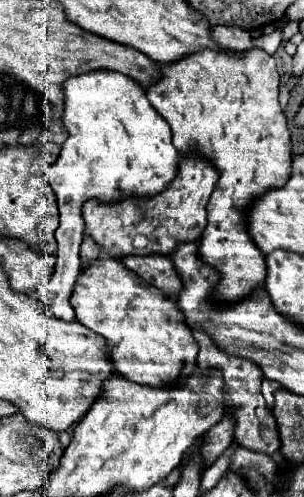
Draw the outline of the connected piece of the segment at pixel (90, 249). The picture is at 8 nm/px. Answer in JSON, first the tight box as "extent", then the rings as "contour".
{"extent":[81,236,101,270],"contour":[[[85,236],[83,238],[83,244],[81,244],[81,270],[85,270],[95,258],[99,258],[101,256],[101,252],[99,252],[101,248],[89,238],[89,236]]]}

